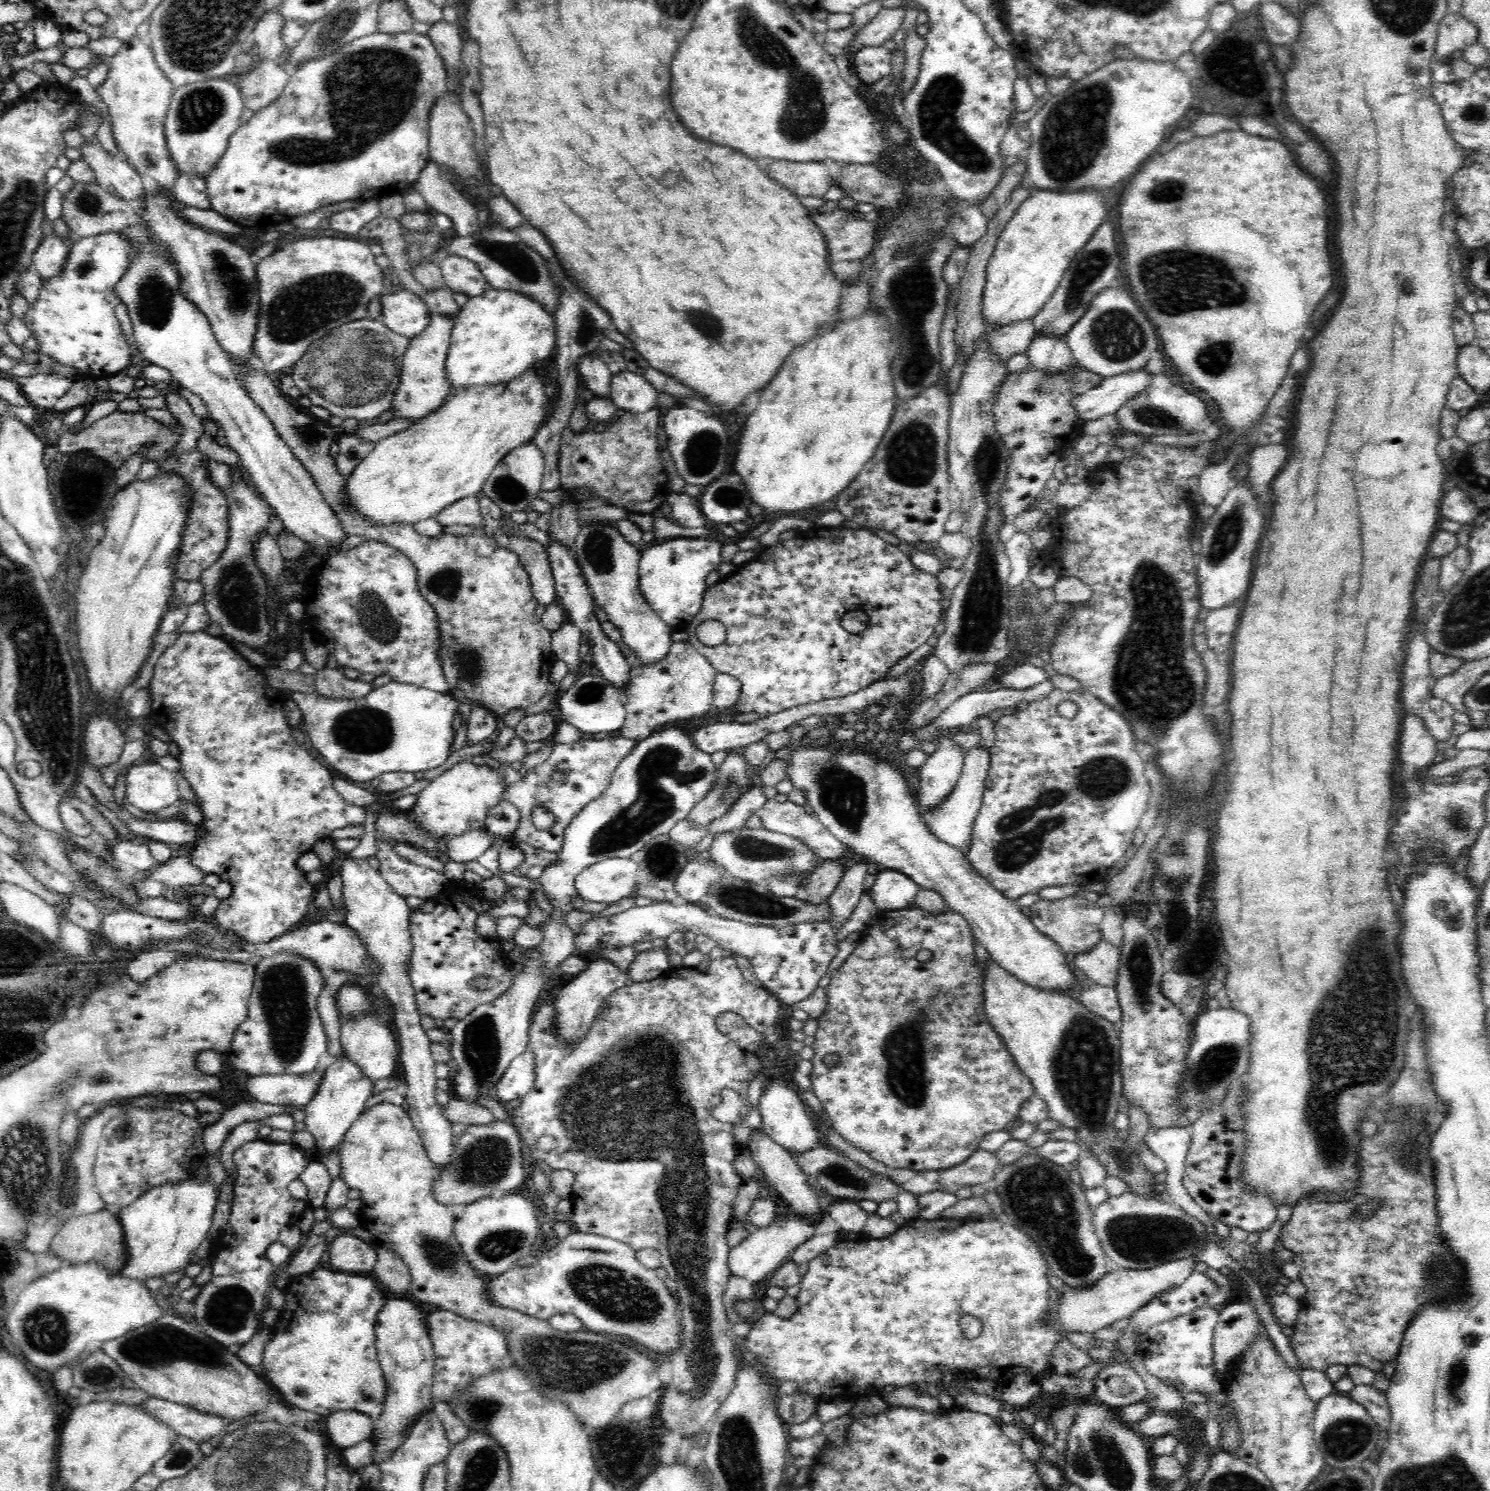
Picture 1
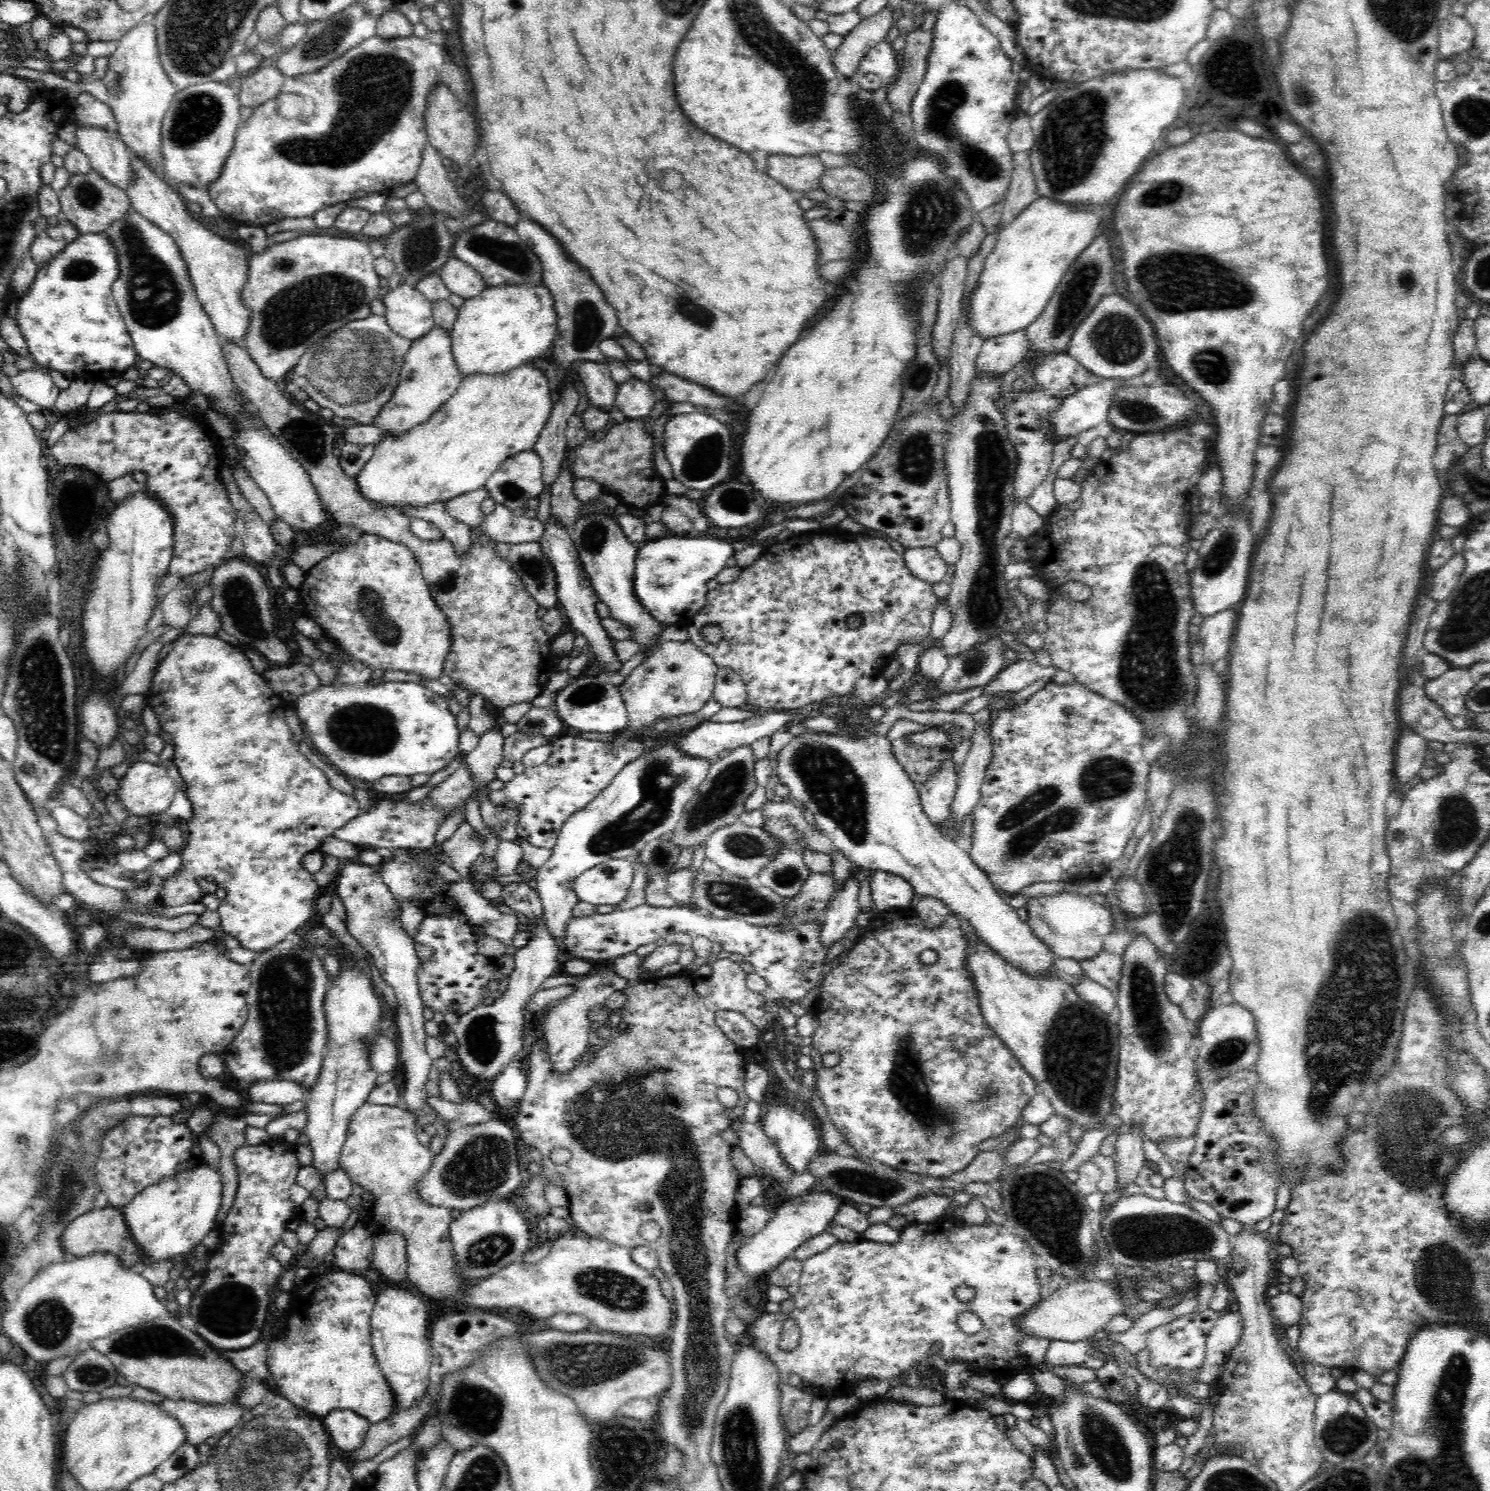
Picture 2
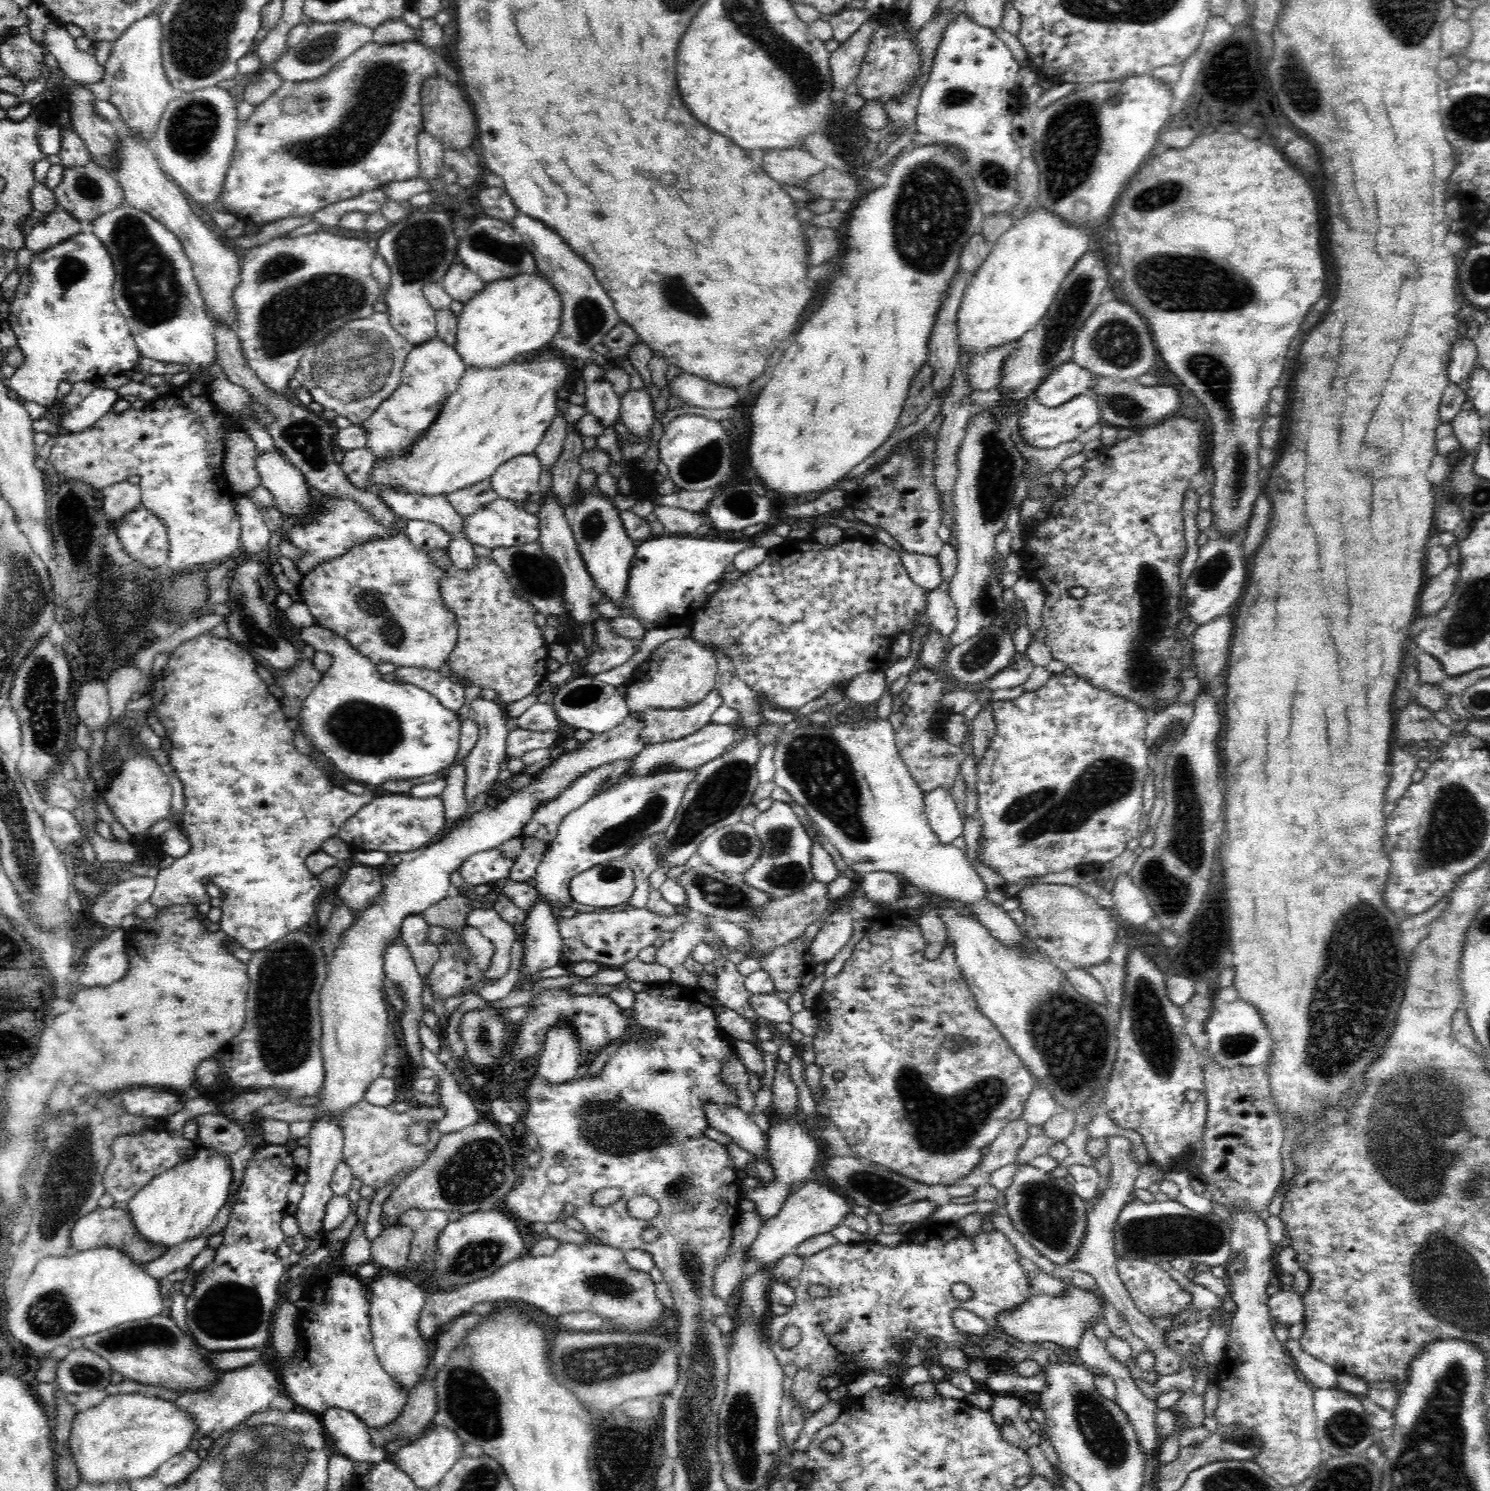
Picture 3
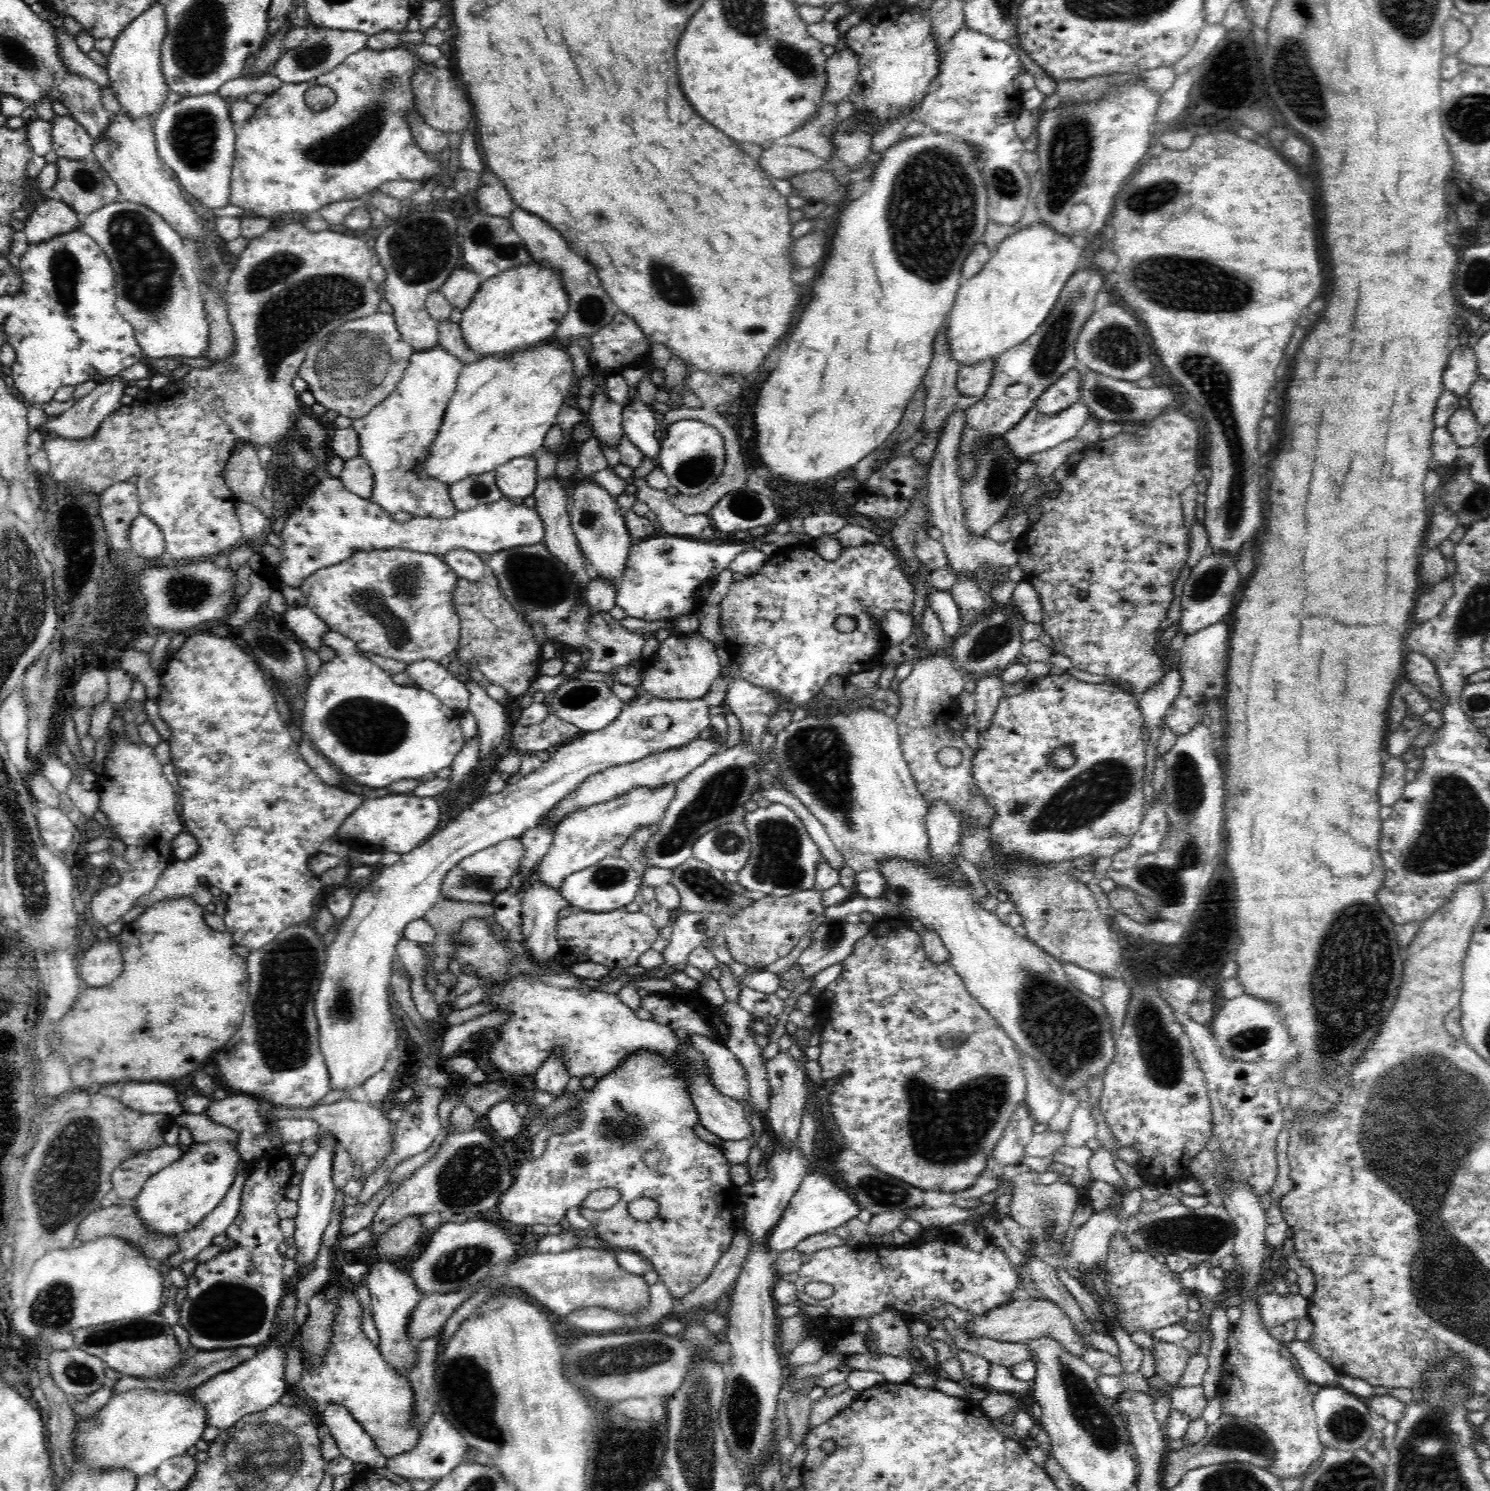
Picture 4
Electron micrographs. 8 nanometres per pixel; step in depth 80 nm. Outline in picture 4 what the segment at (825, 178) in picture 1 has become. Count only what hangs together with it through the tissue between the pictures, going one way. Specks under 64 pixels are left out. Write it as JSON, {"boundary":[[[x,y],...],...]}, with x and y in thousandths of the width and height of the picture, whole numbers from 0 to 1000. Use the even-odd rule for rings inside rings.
{"boundary":[[[519,97],[513,99],[509,109],[515,118],[530,121],[536,117],[552,113],[555,110],[554,107],[546,105],[542,101]]]}

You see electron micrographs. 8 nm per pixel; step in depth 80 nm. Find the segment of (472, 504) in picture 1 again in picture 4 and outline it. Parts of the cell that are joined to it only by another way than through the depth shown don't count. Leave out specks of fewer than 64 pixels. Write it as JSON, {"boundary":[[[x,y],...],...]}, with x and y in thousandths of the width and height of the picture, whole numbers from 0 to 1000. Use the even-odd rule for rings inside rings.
{"boundary":[[[332,316],[314,319],[303,325],[301,332],[309,343],[318,341],[320,338],[333,337],[338,333],[332,323]]]}

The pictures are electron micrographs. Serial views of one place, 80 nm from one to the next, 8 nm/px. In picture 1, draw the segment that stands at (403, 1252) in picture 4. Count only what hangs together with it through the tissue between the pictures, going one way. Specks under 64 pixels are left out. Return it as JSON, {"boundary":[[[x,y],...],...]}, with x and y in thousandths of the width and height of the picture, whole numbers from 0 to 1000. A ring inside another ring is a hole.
{"boundary":[[[251,834],[253,846],[250,850],[252,857],[266,869],[275,870],[276,854],[273,848],[259,834]]]}

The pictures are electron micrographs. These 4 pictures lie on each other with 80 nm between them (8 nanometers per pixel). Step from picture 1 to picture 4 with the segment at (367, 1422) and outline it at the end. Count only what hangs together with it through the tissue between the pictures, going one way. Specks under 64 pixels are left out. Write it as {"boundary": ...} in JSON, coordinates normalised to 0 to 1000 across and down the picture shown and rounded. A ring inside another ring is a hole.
{"boundary":[[[228,940],[217,942],[216,954],[221,958],[229,975],[238,981],[246,982],[247,985],[260,983],[260,978],[244,957],[236,950],[235,946]]]}

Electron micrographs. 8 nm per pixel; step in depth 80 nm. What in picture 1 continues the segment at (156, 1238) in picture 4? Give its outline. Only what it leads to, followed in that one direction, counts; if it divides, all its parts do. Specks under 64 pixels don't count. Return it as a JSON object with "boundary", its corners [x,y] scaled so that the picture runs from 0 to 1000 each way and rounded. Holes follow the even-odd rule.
{"boundary":[[[70,811],[62,814],[48,816],[36,829],[33,834],[33,840],[40,842],[41,845],[46,845],[47,848],[64,846],[71,852],[80,853],[85,846],[85,836],[83,831],[83,824],[81,823],[79,814]]]}

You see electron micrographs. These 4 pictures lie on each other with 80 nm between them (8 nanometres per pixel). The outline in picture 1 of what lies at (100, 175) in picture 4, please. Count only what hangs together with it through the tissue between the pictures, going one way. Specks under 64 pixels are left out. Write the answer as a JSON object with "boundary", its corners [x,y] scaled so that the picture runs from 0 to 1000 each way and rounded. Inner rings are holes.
{"boundary":[[[51,123],[48,125],[48,128],[43,131],[42,147],[46,152],[48,161],[50,163],[55,161],[55,160],[59,160],[59,158],[81,156],[82,153],[86,153],[86,152],[90,152],[94,149],[98,150],[95,144],[91,145],[93,142],[91,137],[74,131],[66,123]]]}

